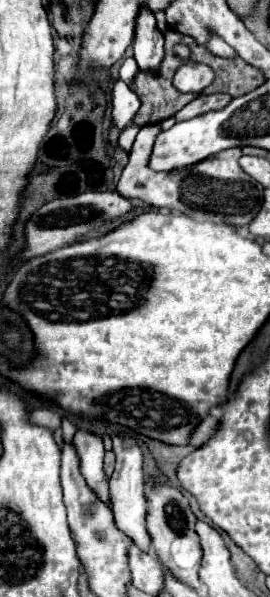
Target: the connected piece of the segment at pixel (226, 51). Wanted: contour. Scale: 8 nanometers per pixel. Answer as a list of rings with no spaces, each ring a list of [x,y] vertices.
[[[211,38],[211,40],[207,42],[207,48],[209,48],[211,54],[215,54],[215,56],[219,56],[219,58],[235,58],[235,56],[237,56],[237,52],[235,52],[229,44],[221,42],[221,38]]]

